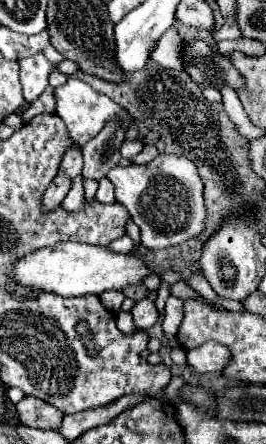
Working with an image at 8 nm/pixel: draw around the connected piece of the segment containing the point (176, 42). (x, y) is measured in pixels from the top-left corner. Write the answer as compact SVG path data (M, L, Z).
M171 27L161 39L159 45L153 49L151 59L161 63L167 69L183 69L181 67L181 51L183 51L183 37Z

